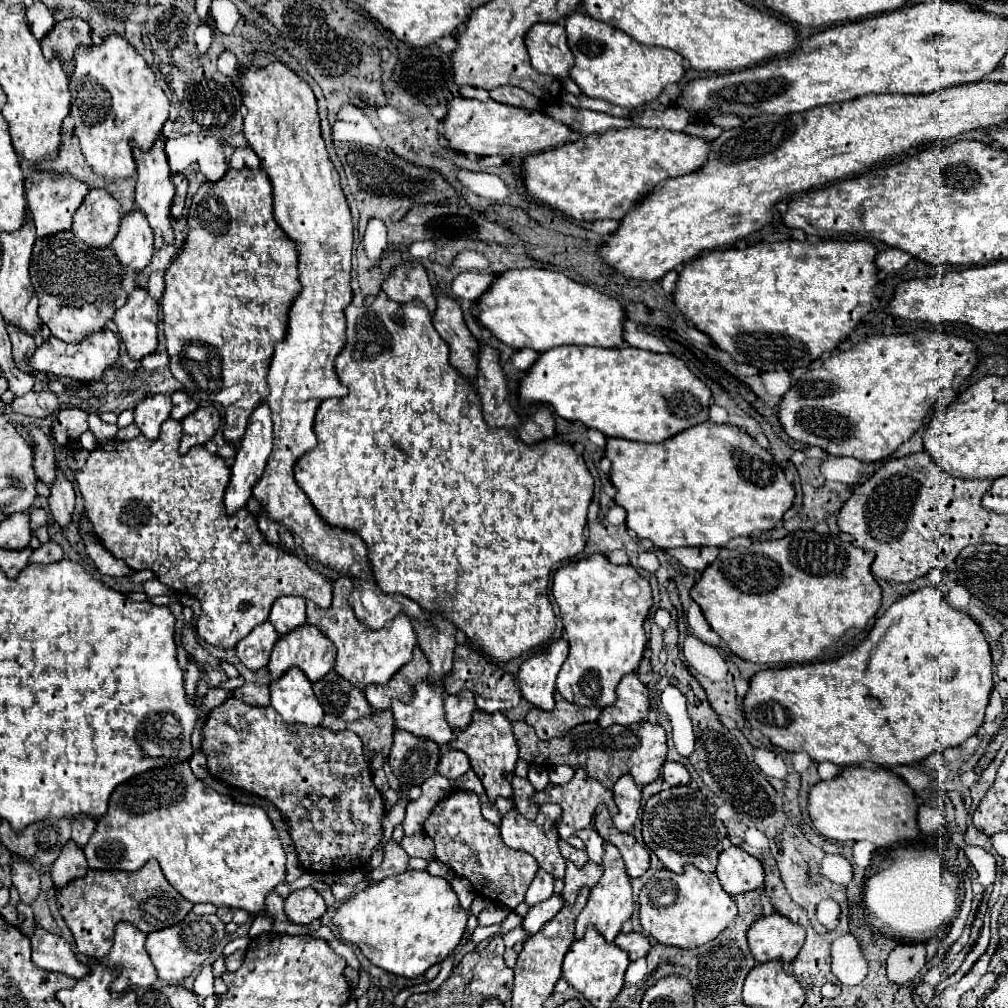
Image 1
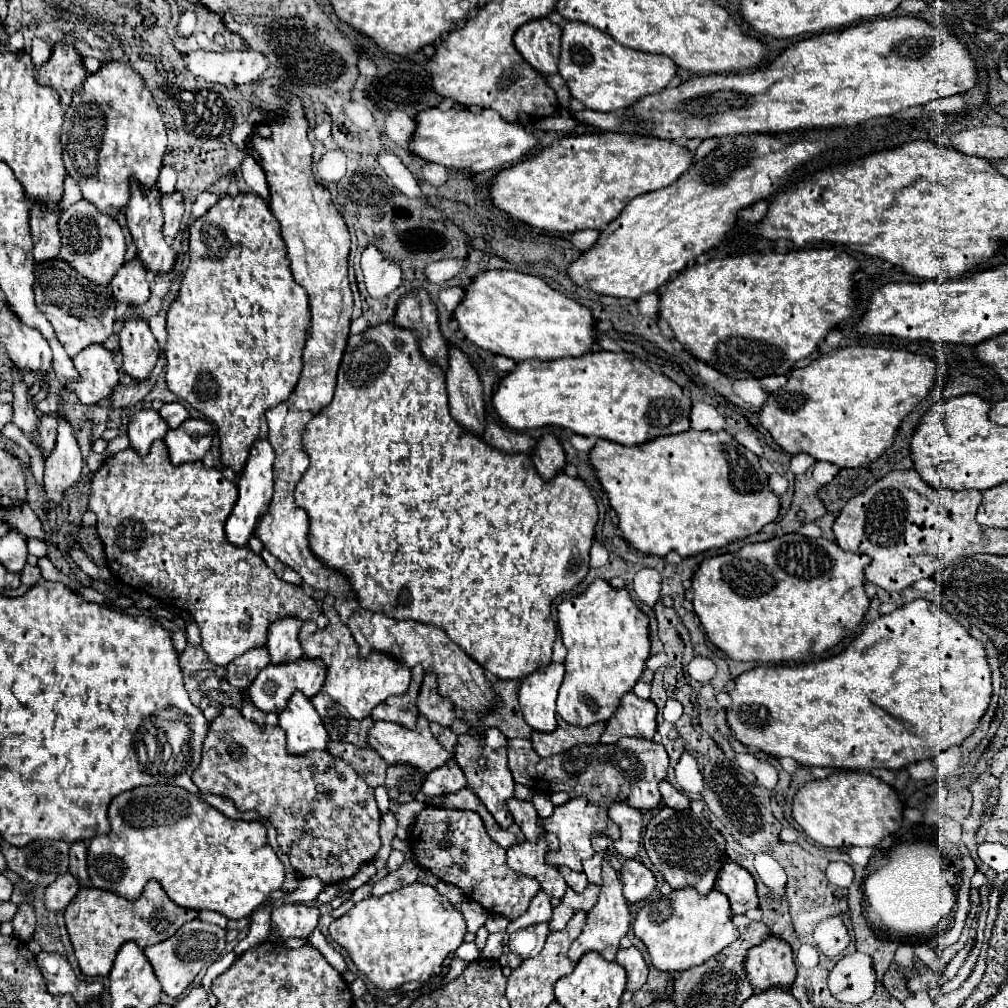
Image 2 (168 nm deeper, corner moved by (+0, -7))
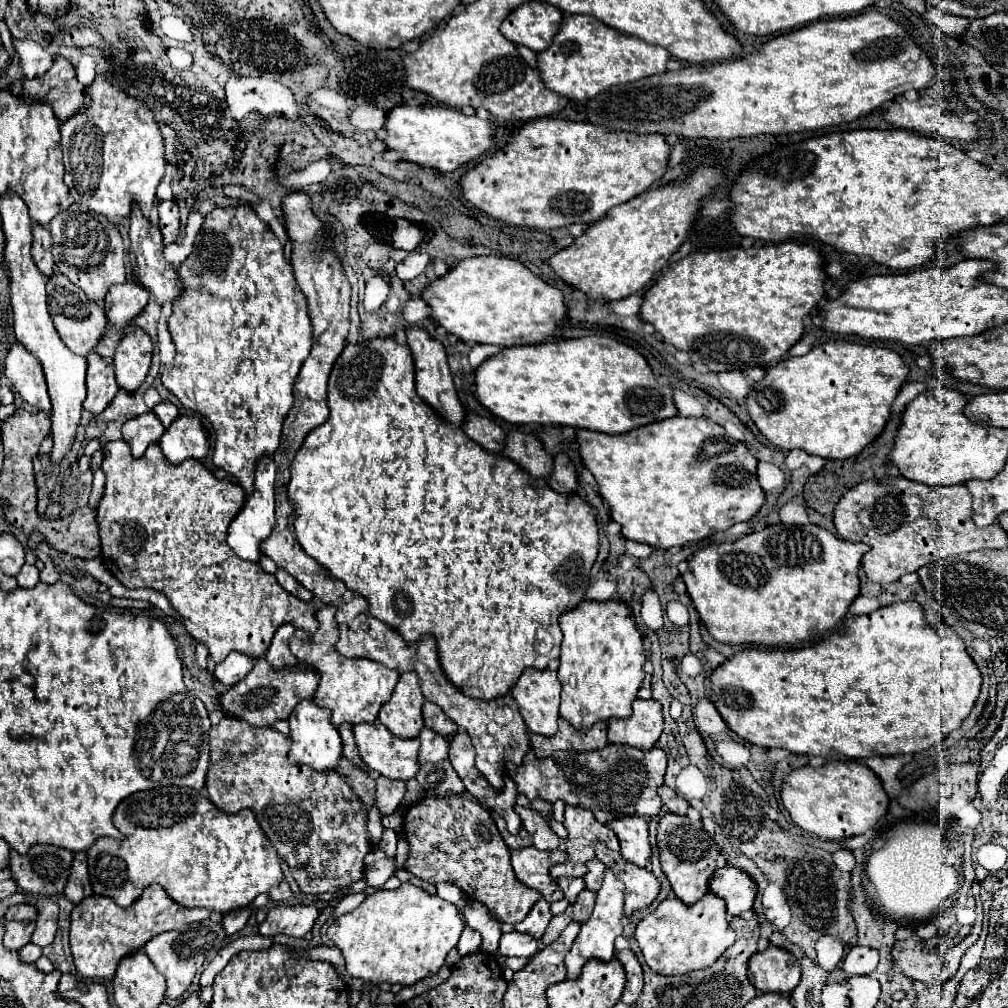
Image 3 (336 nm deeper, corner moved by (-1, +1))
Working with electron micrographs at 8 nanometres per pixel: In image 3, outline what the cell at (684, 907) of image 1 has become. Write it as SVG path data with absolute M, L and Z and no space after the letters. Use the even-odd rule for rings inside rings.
M705 893L695 905L685 905L677 897L667 897L655 911L637 923L635 939L647 965L655 973L683 975L713 965L725 949L735 943L735 931L727 921L725 901L713 893Z

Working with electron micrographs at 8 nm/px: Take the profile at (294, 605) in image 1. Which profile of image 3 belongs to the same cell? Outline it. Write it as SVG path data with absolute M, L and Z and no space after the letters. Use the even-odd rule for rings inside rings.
M281 625L265 653L265 659L271 663L271 667L275 669L283 669L283 667L293 667L297 665L295 657L291 657L291 649L287 649L289 639L293 637L295 627L293 625Z

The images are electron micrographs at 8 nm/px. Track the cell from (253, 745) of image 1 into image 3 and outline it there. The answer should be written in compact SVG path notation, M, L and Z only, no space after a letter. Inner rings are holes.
M223 717L217 725L211 727L209 731L209 747L211 747L211 757L209 757L209 771L207 771L207 795L211 801L215 801L215 805L219 805L221 811L225 813L239 813L241 809L251 809L257 813L257 821L261 825L261 829L265 831L265 835L269 837L269 841L273 843L273 847L277 849L277 853L289 863L291 873L299 885L299 889L303 893L333 893L339 887L351 885L355 881L359 881L363 877L365 865L363 859L365 855L371 851L371 841L369 841L369 831L367 831L367 813L363 813L363 803L355 797L355 793L351 793L351 785L347 785L347 777L343 777L339 771L337 773L311 773L311 769L307 769L307 765L295 765L289 761L287 751L289 751L289 737L271 729L271 727L253 727L247 725L247 721L241 721L237 717Z

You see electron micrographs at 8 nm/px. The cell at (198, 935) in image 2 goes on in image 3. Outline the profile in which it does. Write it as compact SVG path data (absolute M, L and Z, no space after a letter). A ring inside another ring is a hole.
M205 919L199 923L187 925L187 929L183 929L183 931L161 933L161 935L153 937L143 949L149 955L149 959L153 961L155 969L167 979L167 997L179 999L189 989L195 973L205 963L205 959L223 947L223 941L225 941L223 925L215 923L211 919Z

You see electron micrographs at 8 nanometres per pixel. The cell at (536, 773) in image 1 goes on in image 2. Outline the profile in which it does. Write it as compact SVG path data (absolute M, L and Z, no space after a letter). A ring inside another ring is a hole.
M534 793L532 805L536 807L536 811L538 811L538 815L540 815L542 819L546 819L546 817L550 817L550 815L554 813L554 805L552 805L550 797L542 797L542 793Z

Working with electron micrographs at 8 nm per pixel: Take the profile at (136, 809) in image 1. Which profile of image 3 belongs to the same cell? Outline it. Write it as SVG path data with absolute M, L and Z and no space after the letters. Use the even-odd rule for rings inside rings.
M159 787L133 793L117 805L113 825L125 835L123 841L99 837L87 851L87 863L93 891L97 895L113 897L121 907L129 907L147 885L159 883L167 895L183 907L207 907L211 911L225 913L229 909L249 905L259 893L267 893L283 881L277 851L259 827L255 813L251 809L243 809L237 815L227 815L203 793L189 787Z

